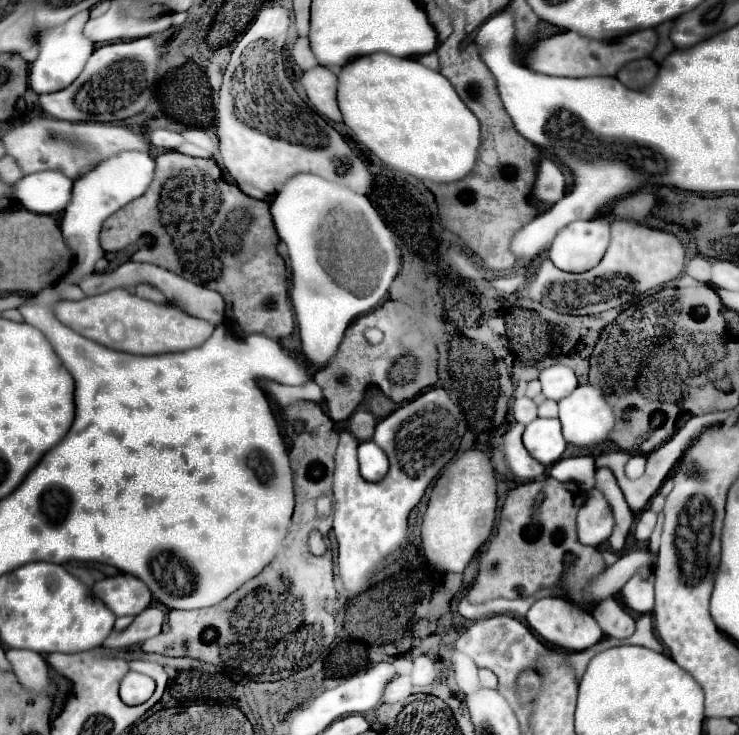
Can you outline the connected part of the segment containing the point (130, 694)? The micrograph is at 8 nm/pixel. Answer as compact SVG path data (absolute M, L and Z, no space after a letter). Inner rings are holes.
M127 672L127 676L121 682L119 696L127 706L137 706L147 702L153 696L153 690L155 690L153 678L139 672Z

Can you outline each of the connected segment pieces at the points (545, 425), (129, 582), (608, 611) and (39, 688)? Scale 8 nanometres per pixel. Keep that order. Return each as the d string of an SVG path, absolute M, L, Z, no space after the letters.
M535 418L531 424L527 424L523 444L529 454L545 466L557 462L567 446L561 436L561 424L557 418Z
M117 574L99 580L93 594L109 606L117 616L137 616L151 604L151 592L139 578L131 574Z
M615 598L599 602L593 610L593 618L597 620L605 636L629 638L635 632L635 620L625 612L625 608Z
M7 650L7 660L15 666L17 680L31 692L43 692L49 686L49 666L33 650Z

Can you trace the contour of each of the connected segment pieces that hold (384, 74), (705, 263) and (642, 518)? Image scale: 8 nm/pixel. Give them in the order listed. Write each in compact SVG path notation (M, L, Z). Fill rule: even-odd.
M383 52L355 58L339 72L337 100L345 124L355 134L353 140L371 150L393 170L411 174L419 180L457 182L465 178L477 162L477 150L481 144L481 124L477 116L461 102L461 98L457 98L457 92L443 74L419 64L413 58L397 58Z
M695 256L687 262L685 266L685 274L693 276L695 280L701 280L701 282L709 282L711 280L711 262L705 258L705 256Z
M651 508L643 510L639 514L639 520L637 520L637 526L635 526L633 536L637 540L641 540L641 542L647 542L649 536L651 536L651 532L653 532L653 528L655 528L655 524L657 524L657 514Z

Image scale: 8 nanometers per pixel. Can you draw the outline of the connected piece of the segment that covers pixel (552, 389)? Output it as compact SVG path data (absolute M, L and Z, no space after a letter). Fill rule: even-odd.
M555 364L551 368L545 368L541 372L539 380L543 384L545 398L551 398L551 400L561 400L561 398L569 396L579 386L575 372L563 364Z

